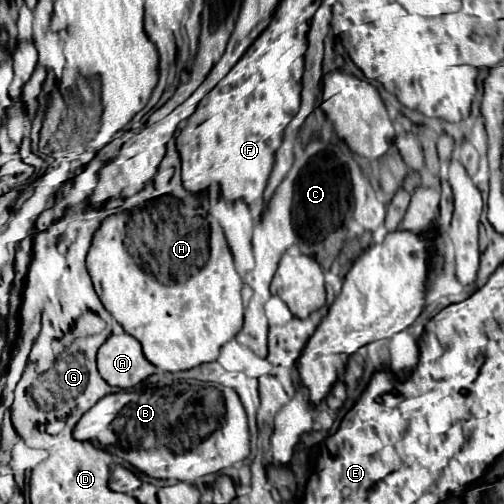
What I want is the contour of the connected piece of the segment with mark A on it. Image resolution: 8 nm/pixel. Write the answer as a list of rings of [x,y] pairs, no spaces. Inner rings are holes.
[[[111,334],[97,354],[101,378],[121,390],[129,390],[155,374],[155,366],[143,356],[139,340],[129,334]]]

